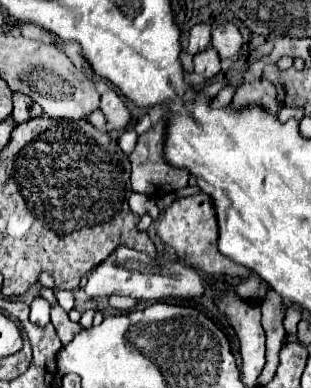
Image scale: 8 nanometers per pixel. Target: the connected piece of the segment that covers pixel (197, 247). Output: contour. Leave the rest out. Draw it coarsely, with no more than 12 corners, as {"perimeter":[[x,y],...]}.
{"perimeter":[[204,192],[180,198],[156,232],[202,274],[256,276],[218,252],[218,218]]}

